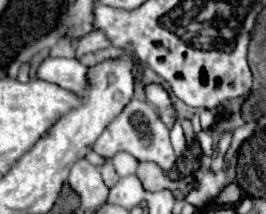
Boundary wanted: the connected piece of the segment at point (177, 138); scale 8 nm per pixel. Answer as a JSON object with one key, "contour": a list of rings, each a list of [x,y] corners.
{"contour":[[[175,123],[175,127],[171,129],[171,143],[173,143],[173,149],[175,149],[177,159],[183,159],[185,153],[187,153],[187,143],[185,143],[183,129],[181,129],[179,123]]]}

